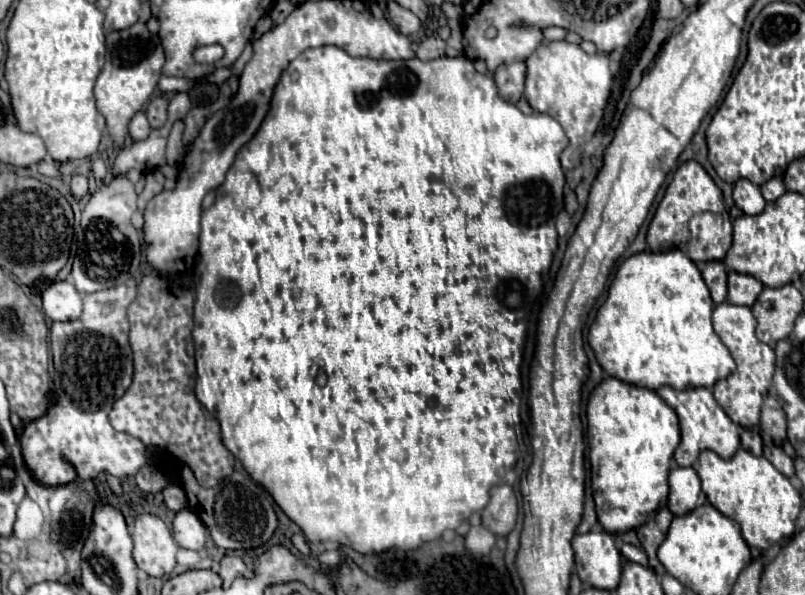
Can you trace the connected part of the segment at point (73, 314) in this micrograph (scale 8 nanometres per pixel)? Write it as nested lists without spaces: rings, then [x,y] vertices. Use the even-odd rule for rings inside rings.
[[[53,282],[41,294],[43,310],[51,320],[77,320],[83,312],[83,298],[71,282]]]

